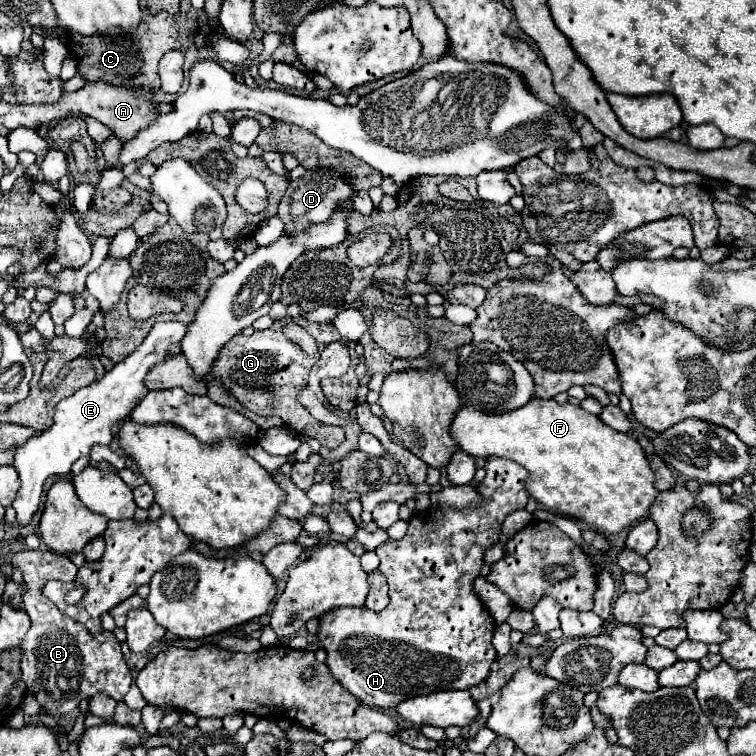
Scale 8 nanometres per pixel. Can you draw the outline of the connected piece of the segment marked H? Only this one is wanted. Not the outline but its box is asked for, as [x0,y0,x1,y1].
[318,457,528,709]

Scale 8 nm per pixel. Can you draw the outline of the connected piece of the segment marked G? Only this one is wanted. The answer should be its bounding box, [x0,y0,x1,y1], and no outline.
[212,316,344,449]

